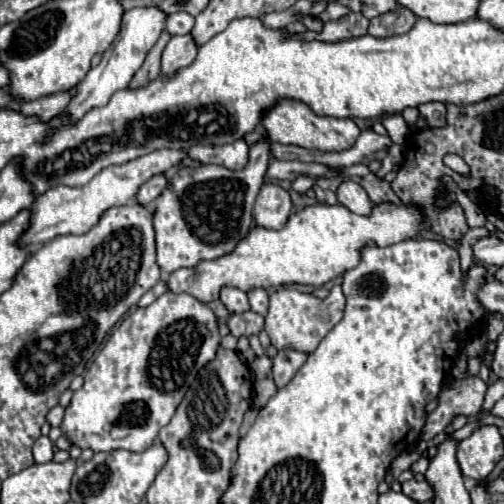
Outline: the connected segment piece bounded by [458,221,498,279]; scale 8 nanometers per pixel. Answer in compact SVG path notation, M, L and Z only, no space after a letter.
M486 221L486 225L476 227L476 229L470 229L466 235L459 239L458 253L464 279L466 279L468 270L473 262L472 245L474 245L474 241L476 241L476 239L480 239L480 237L486 237L486 235L494 235L496 231L498 231L498 229L496 229L496 227L494 227L490 221Z

